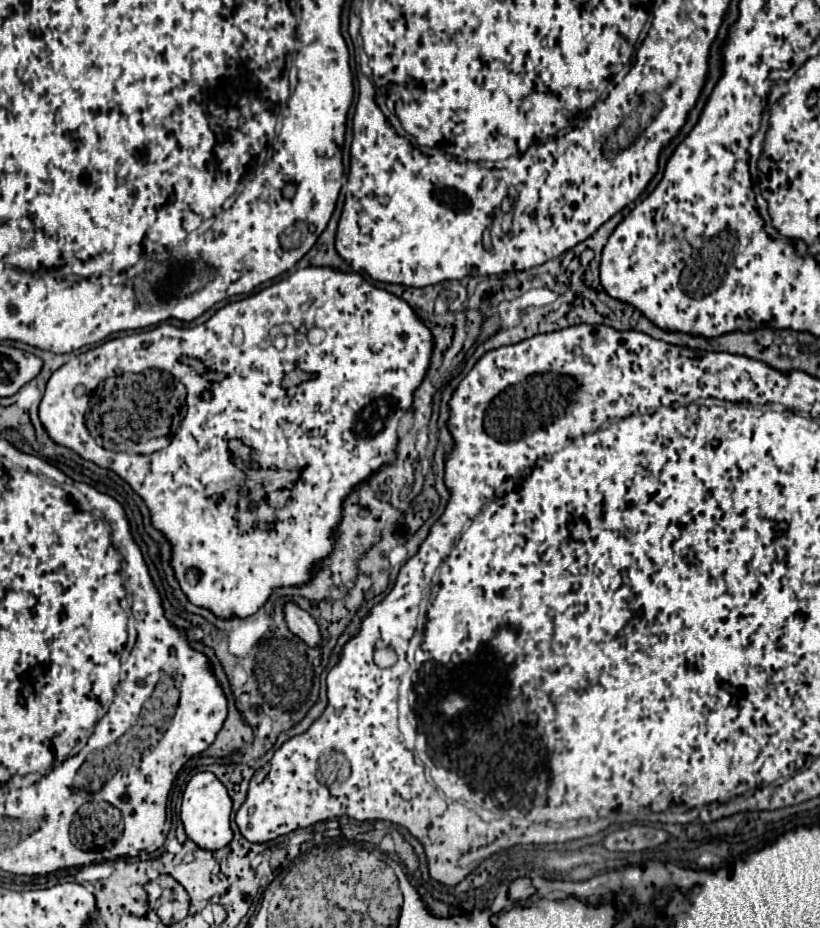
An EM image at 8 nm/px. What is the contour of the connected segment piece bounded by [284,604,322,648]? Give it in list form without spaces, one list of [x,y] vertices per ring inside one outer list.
[[[286,604],[284,608],[290,632],[296,634],[306,646],[310,648],[318,648],[322,644],[322,634],[318,630],[316,620],[302,608],[298,608],[296,604]]]

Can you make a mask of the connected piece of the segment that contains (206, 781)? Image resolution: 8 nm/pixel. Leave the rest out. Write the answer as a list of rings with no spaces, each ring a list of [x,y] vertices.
[[[200,772],[192,776],[184,790],[180,818],[188,838],[200,846],[202,850],[220,850],[232,842],[232,828],[230,828],[230,814],[232,814],[232,798],[224,784],[212,772]]]

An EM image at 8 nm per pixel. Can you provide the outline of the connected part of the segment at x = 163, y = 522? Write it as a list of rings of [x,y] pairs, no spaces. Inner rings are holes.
[[[308,266],[253,296],[229,303],[212,314],[204,324],[192,328],[159,324],[146,331],[112,338],[96,348],[72,356],[50,376],[38,406],[38,416],[52,442],[70,448],[80,458],[90,460],[100,468],[116,472],[144,500],[150,510],[152,526],[172,546],[170,566],[182,592],[194,606],[210,610],[220,620],[248,618],[266,604],[276,588],[306,586],[312,580],[316,564],[332,554],[334,534],[342,518],[342,502],[352,490],[368,482],[382,466],[396,460],[396,428],[400,418],[412,406],[414,390],[422,384],[428,372],[432,348],[432,332],[406,300],[368,284],[358,272]],[[284,323],[290,323],[295,329],[320,326],[326,330],[326,338],[318,346],[292,344],[278,352],[274,346],[266,346],[264,340],[268,340],[268,330]],[[237,325],[242,327],[244,334],[244,342],[238,346],[232,342]],[[192,360],[202,362],[206,372],[218,370],[228,372],[228,376],[222,382],[208,382],[200,372],[196,372]],[[118,368],[124,372],[144,372],[146,368],[164,370],[178,378],[188,390],[186,418],[172,436],[172,442],[150,456],[108,452],[98,446],[86,430],[84,414],[88,410],[90,394],[102,380],[106,380],[106,376],[114,376]],[[248,386],[264,386],[268,392],[264,396],[250,396],[246,394]],[[208,392],[212,398],[206,396]],[[230,438],[240,438],[252,446],[252,458],[260,464],[260,468],[302,470],[300,482],[296,482],[290,490],[270,494],[270,504],[278,518],[272,530],[240,534],[234,520],[236,508],[224,500],[220,500],[218,506],[210,500],[212,492],[224,492],[232,486],[238,486],[238,492],[246,492],[246,474],[232,464],[232,456],[228,452]]]

